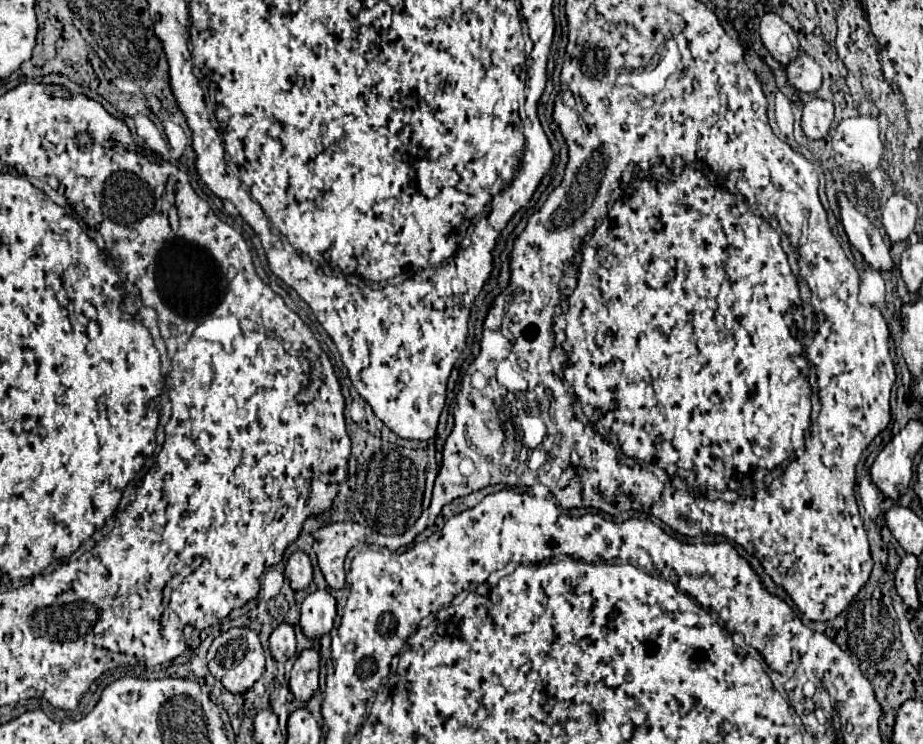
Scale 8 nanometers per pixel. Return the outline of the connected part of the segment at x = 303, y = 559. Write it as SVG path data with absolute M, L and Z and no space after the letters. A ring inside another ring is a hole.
M301 551L293 553L285 565L285 575L291 581L293 591L301 591L309 587L309 583L313 581L313 567L311 567L309 557Z

